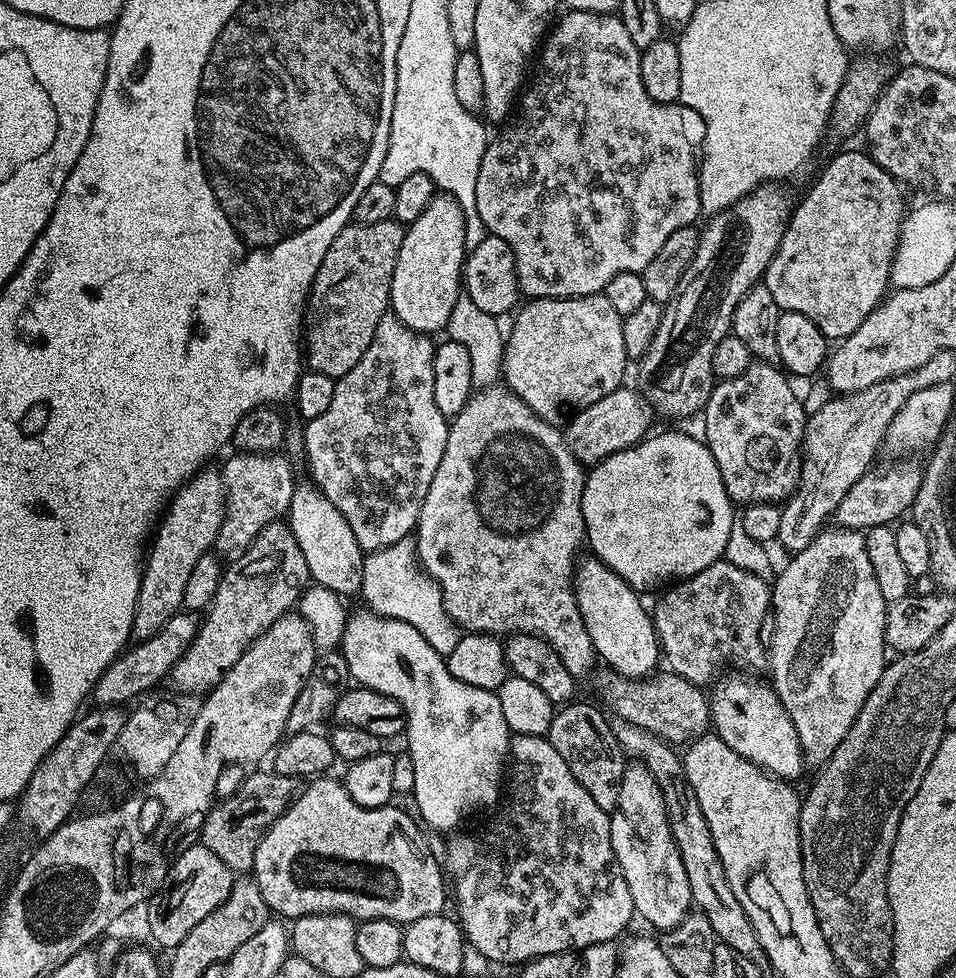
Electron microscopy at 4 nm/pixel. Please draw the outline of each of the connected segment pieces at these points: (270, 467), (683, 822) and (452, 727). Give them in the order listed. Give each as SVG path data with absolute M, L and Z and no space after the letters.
M241 451L235 455L219 469L220 477L224 479L224 517L214 545L215 551L228 562L242 558L263 528L279 521L288 512L290 498L298 483L287 455Z
M617 719L612 724L612 729L625 757L635 758L639 763L645 764L654 782L658 782L658 790L662 790L662 798L666 802L666 814L670 822L670 834L674 834L678 854L682 854L682 866L686 866L686 878L690 881L693 905L703 916L710 918L710 926L719 943L728 944L734 950L746 954L746 958L757 962L763 961L764 951L760 949L758 934L754 934L754 926L750 926L750 918L746 918L746 910L742 910L742 902L734 898L734 890L730 890L730 882L726 882L726 874L718 858L718 850L714 850L714 838L710 838L710 826L706 826L702 806L698 806L698 798L690 782L684 777L681 753L673 745L661 740L659 736L625 720Z
M371 610L363 611L353 611L347 617L338 651L346 660L351 679L359 687L394 698L402 706L408 736L406 755L414 762L411 795L416 796L415 811L418 816L420 811L419 819L425 825L428 823L440 832L451 833L456 830L451 828L458 827L460 820L466 819L471 812L488 808L492 803L495 805L501 799L502 777L510 756L510 733L502 715L502 702L493 690L458 682L458 678L450 674L447 659L440 656L410 622L386 618Z

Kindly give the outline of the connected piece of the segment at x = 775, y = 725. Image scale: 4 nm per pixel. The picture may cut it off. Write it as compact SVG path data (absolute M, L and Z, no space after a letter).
M724 674L711 685L708 714L715 735L750 762L780 780L796 782L806 772L802 746L798 742L798 730L786 714L786 706L776 696L771 683L755 680L755 675L728 676Z

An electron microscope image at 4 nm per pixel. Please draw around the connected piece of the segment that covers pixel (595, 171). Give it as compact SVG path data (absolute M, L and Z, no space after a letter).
M571 10L563 14L565 16L557 24L555 21L539 49L534 75L523 89L514 115L501 127L505 128L497 136L495 133L488 149L484 151L482 166L478 166L478 187L474 189L474 195L478 197L478 218L482 218L485 229L491 235L502 238L502 242L506 242L506 246L514 250L520 291L525 297L537 300L567 300L569 296L595 296L603 293L606 282L610 282L614 274L643 272L646 266L650 266L654 254L662 250L666 238L674 234L674 230L691 228L697 223L695 220L702 216L698 165L702 159L706 126L700 115L686 107L683 102L656 104L654 98L646 94L646 86L642 86L640 65L642 49L634 46L634 41L630 39L626 26L622 26L619 15Z

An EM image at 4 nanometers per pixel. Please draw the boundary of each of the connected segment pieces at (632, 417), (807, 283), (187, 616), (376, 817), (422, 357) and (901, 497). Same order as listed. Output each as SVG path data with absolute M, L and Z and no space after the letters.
M628 387L615 388L610 394L606 394L606 398L598 398L598 402L580 409L567 421L568 428L563 429L564 441L570 446L574 458L578 458L581 464L585 466L601 464L610 454L618 454L622 450L640 443L649 435L648 427L652 424L652 416L654 417L653 409L635 387L632 387L633 389Z
M867 151L838 153L821 170L820 180L813 182L812 189L801 198L800 205L797 208L795 205L791 209L788 225L784 227L784 233L782 234L782 242L778 246L770 266L764 271L762 282L770 290L770 294L774 294L774 302L778 302L778 306L783 311L806 314L806 318L810 318L810 322L814 322L814 326L818 326L818 330L822 330L822 334L830 342L839 342L845 340L850 334L854 334L854 330L858 330L858 326L862 326L862 322L868 315L874 309L880 307L890 288L892 266L896 263L896 250L900 246L900 225L904 223L906 215L904 196L900 193L900 190L902 188L898 181L887 173L878 162L872 160Z
M187 610L178 611L168 619L164 628L157 630L150 638L133 643L131 647L121 652L115 662L102 674L102 678L98 678L94 689L95 703L100 706L105 704L124 706L127 705L127 700L135 701L151 693L153 691L151 688L159 680L165 681L169 677L172 668L194 642L200 629L200 622L201 617L197 613Z
M316 778L311 782L305 783L308 785L305 788L303 785L302 791L288 805L286 811L260 837L256 853L254 854L254 866L252 867L251 875L255 879L258 890L262 890L262 898L266 898L268 909L280 918L285 918L284 916L288 916L287 918L309 916L315 912L337 912L338 914L351 916L357 922L369 920L370 918L386 918L390 922L401 926L407 926L407 924L414 922L418 918L441 915L445 911L444 888L446 892L446 876L442 871L442 864L438 856L438 861L436 861L436 856L432 853L432 848L428 845L427 838L420 833L421 825L414 819L413 813L411 811L409 811L410 813L403 812L400 808L392 808L393 806L363 808L358 806L358 802L354 802L354 798L350 798L350 794L346 794L344 785L339 779L328 779Z
M385 314L378 322L378 330L374 330L374 338L366 354L358 358L358 366L354 366L354 370L350 370L336 380L334 399L330 402L330 407L322 414L318 414L318 418L309 420L303 425L308 472L312 475L309 476L311 483L320 488L322 494L326 494L326 498L330 498L330 502L334 502L338 510L342 510L342 518L350 522L350 530L354 530L354 538L358 538L358 546L366 554L377 552L386 546L394 546L394 542L407 540L413 535L416 520L422 510L422 502L426 498L426 490L430 490L430 482L434 482L434 474L438 471L438 462L442 462L450 420L442 414L442 410L438 410L438 405L434 402L434 366L432 363L435 353L436 344L431 335L410 330L410 326L403 324L397 316Z
M896 458L891 461L893 464L877 463L862 478L858 478L858 482L850 486L846 498L838 502L835 523L841 528L867 530L874 526L891 525L899 521L903 517L900 515L903 512L905 515L911 509L924 477L921 465L919 463L916 465L912 460L915 459Z

